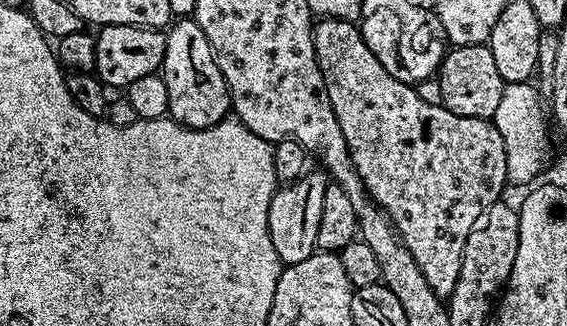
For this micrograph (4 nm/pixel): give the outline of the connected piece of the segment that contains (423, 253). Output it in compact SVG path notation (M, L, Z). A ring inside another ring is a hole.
M324 17L321 20L321 23L319 20L315 24L312 33L316 60L324 78L326 93L330 97L330 105L338 117L338 129L342 129L342 137L346 137L352 166L356 168L362 185L368 190L368 196L387 213L392 224L396 226L401 241L406 245L406 249L410 249L410 257L414 257L414 261L418 261L418 269L422 269L422 277L426 277L426 281L430 281L430 289L434 289L434 293L440 299L447 300L448 296L454 293L454 285L458 285L458 273L462 269L466 237L470 237L470 233L476 227L478 217L482 217L484 211L501 202L503 195L500 194L503 193L504 187L509 186L506 145L502 141L502 133L498 133L496 124L487 119L462 117L456 115L453 111L447 111L444 106L429 105L427 101L422 101L422 97L418 97L416 88L411 82L405 81L401 76L393 75L391 71L385 69L384 59L381 56L376 56L377 52L368 46L368 43L361 37L360 28L355 22L331 17Z

